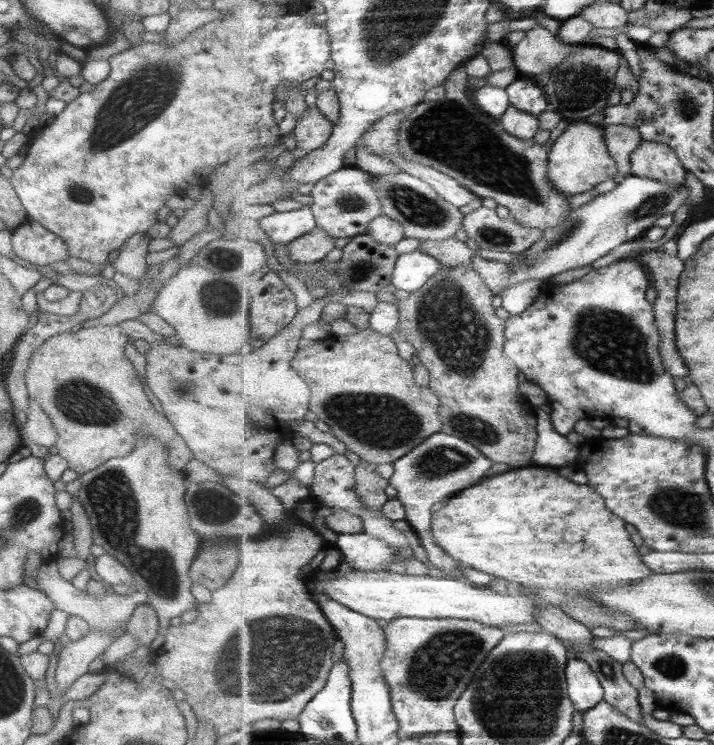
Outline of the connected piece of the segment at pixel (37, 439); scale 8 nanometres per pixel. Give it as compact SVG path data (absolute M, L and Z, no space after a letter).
M29 398L29 407L26 410L26 422L19 430L19 447L26 446L27 443L36 444L38 446L53 447L57 441L57 431L51 425L49 418L45 412L41 410L41 406Z

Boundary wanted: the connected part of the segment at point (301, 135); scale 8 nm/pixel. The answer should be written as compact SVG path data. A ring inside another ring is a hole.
M317 105L308 106L294 129L297 148L308 153L321 148L331 138L334 125L335 122L325 116Z

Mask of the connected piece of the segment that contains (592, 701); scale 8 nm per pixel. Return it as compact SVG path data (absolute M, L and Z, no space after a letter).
M571 657L566 668L568 692L578 710L594 709L604 699L604 686L598 673L582 659Z

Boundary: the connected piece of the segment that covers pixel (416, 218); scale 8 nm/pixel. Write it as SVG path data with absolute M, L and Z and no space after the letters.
M399 172L376 176L375 190L381 199L383 212L404 226L405 238L419 240L449 240L464 226L464 215L460 208L447 202L439 193L412 174Z

